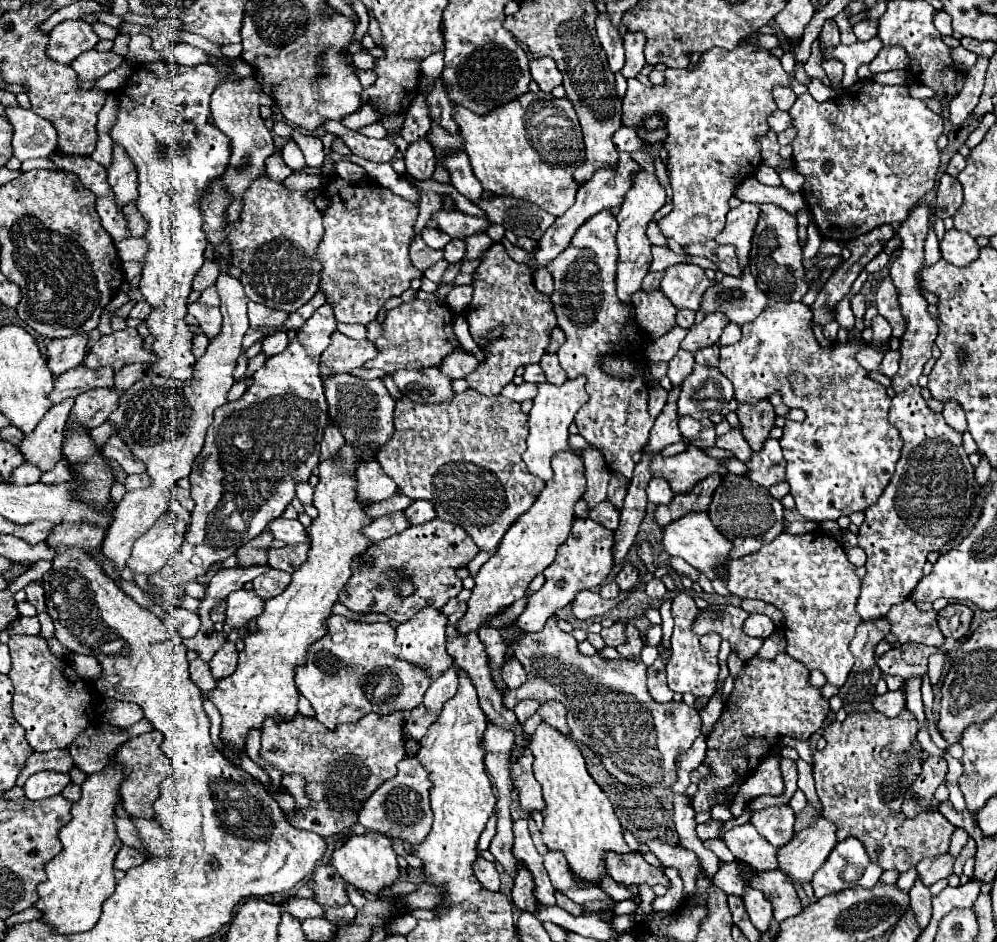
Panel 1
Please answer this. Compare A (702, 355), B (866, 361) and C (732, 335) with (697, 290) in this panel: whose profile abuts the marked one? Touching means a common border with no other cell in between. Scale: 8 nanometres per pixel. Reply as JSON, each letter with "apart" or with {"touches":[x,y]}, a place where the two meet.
{"A":"apart","B":"apart","C":"apart"}

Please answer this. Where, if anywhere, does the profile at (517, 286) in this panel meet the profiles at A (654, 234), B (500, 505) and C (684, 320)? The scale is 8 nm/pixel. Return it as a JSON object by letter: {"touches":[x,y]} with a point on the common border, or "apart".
{"A":"apart","B":{"touches":[484,395]},"C":"apart"}

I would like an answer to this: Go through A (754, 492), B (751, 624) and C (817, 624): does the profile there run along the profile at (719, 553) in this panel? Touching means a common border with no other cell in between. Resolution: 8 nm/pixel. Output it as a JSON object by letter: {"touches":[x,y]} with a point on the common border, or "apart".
{"A":{"touches":[721,533]},"B":"apart","C":{"touches":[727,571]}}

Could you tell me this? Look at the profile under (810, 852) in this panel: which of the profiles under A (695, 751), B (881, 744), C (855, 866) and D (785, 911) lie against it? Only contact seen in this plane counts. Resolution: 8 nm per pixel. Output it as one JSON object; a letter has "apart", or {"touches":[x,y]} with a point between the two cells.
{"A":"apart","B":{"touches":[833,824]},"C":{"touches":[824,862]},"D":{"touches":[786,874]}}

